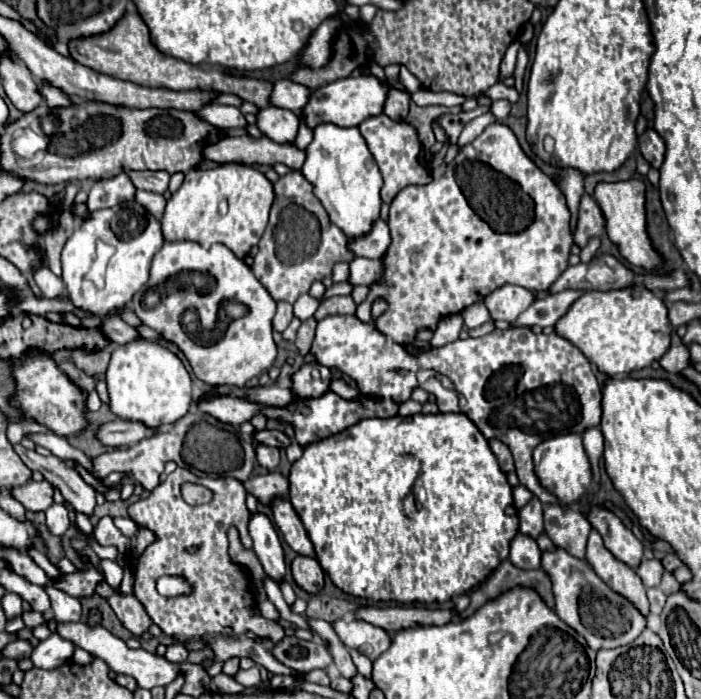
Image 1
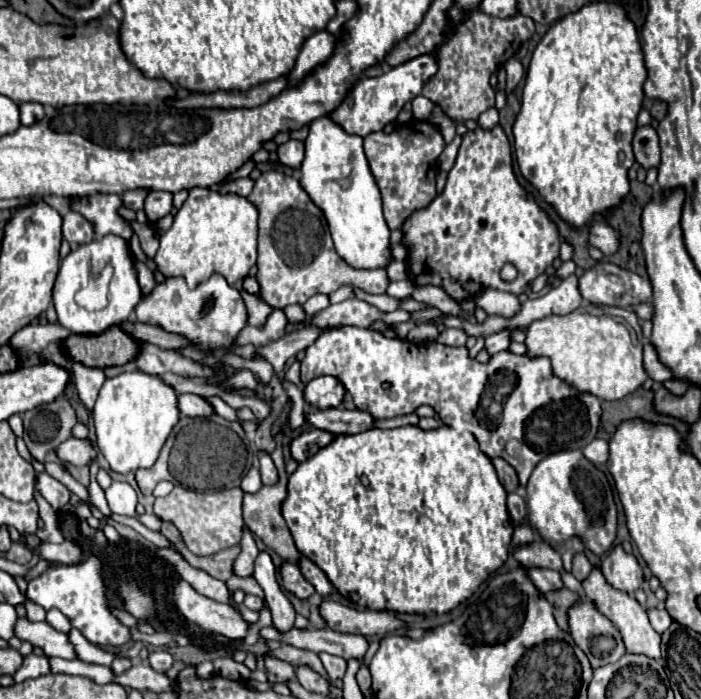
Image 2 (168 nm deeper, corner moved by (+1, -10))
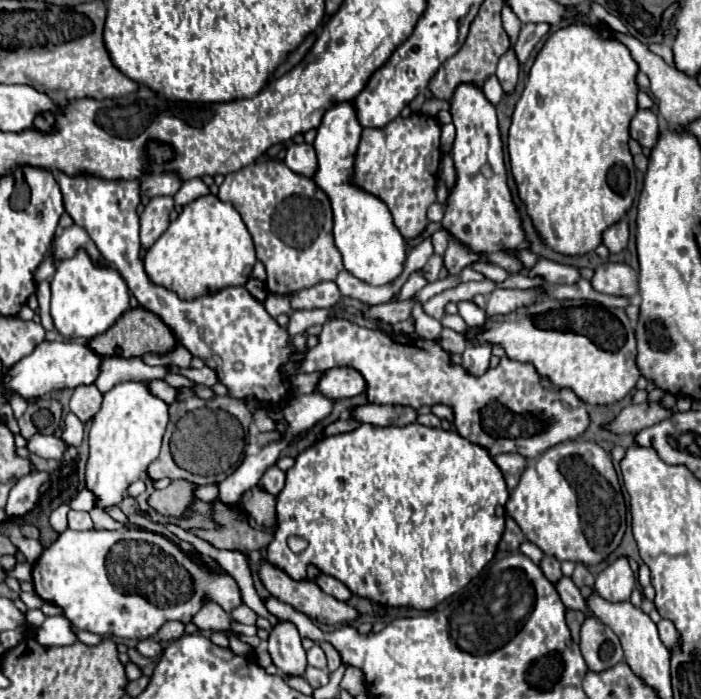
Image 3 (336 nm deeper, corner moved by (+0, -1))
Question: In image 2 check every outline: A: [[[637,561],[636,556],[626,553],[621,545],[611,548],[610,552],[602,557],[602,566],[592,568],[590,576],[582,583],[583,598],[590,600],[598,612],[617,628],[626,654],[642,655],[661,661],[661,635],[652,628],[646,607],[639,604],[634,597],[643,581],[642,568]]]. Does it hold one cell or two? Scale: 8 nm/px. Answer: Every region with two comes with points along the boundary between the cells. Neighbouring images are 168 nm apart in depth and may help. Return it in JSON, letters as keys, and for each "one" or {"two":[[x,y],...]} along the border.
{"A":{"two":[[600,568],[604,579],[610,585],[633,596]]}}

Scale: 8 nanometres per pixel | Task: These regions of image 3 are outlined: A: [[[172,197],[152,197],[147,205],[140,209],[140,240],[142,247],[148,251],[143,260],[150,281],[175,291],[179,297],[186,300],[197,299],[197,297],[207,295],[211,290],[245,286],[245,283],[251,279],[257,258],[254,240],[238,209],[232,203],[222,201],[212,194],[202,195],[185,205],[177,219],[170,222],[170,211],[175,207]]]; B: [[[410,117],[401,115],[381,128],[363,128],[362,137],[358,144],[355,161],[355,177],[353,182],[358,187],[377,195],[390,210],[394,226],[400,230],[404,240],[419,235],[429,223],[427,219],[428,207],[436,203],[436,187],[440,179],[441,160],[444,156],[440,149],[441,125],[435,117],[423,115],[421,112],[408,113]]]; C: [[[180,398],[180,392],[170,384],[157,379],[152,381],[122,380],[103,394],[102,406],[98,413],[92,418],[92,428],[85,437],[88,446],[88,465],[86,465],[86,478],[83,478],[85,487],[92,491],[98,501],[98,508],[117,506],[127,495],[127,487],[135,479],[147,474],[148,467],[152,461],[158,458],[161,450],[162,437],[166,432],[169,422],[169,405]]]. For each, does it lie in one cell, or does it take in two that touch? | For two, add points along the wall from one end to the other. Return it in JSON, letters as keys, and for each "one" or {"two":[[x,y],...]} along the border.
{"A":{"two":[[170,222],[158,238],[146,248]]},"B":"one","C":{"two":[[149,382],[149,389],[168,405]]}}

